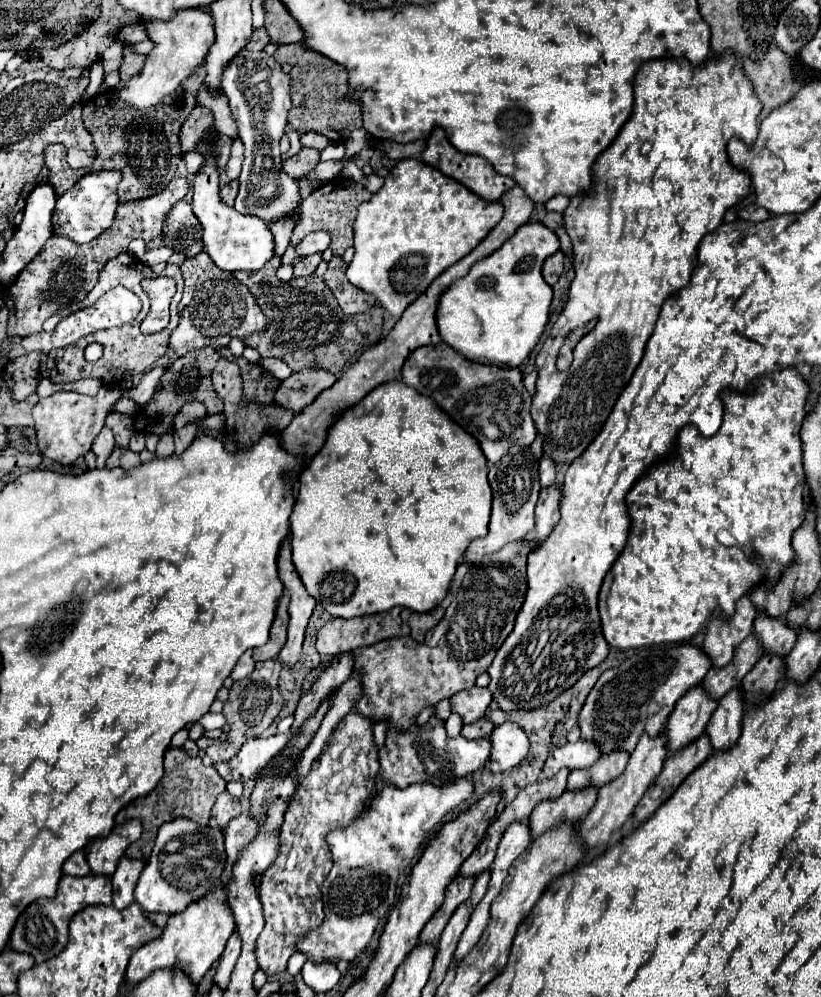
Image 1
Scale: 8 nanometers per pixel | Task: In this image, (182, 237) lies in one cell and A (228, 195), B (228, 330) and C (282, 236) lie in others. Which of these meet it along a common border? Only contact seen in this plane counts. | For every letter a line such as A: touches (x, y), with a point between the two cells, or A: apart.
A: apart
B: touches (195, 255)
C: apart

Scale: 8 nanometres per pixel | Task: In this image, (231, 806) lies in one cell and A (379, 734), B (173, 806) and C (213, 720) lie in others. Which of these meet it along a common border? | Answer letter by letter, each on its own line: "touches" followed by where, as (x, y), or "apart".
A: apart
B: touches (213, 805)
C: apart

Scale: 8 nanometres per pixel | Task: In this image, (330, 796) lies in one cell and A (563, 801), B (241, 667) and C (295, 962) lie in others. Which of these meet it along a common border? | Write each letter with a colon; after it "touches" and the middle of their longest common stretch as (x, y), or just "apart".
A: apart
B: apart
C: touches (288, 960)

